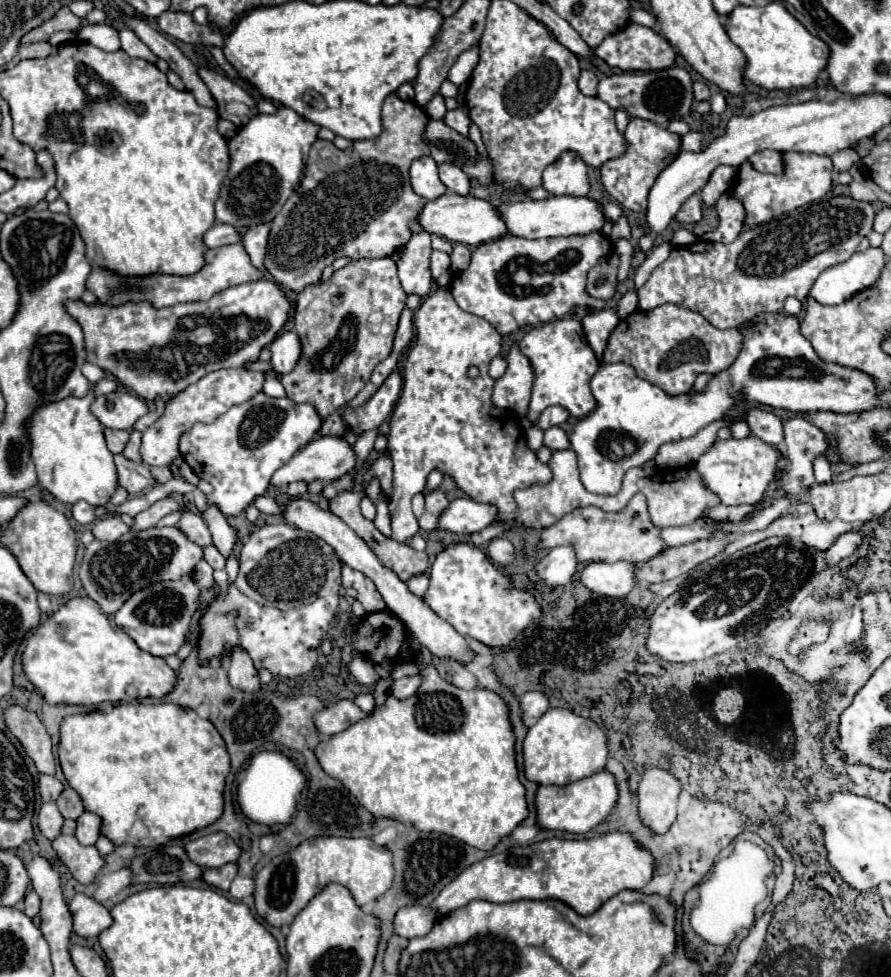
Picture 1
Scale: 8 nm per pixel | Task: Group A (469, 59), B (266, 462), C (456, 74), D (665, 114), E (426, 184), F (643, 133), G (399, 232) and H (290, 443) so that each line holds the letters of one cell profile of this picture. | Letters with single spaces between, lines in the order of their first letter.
A C
B H
D
E
F
G

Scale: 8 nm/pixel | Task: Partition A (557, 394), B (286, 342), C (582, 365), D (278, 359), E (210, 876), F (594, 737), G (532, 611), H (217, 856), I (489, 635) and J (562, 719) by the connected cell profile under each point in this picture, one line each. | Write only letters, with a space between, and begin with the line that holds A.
A C
B D
E
F J
G I
H

